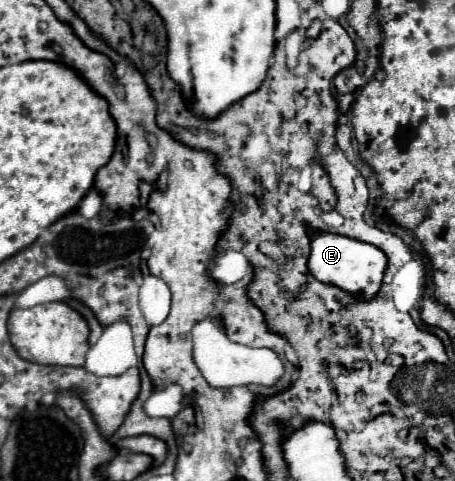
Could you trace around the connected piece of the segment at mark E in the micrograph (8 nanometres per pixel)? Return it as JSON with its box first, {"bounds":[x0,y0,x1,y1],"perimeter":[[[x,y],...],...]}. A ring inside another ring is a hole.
{"bounds":[309,231,387,299],"perimeter":[[[311,231],[309,233],[309,245],[311,245],[311,253],[309,253],[309,273],[323,281],[323,283],[333,283],[337,287],[341,287],[343,291],[349,291],[355,297],[361,299],[371,299],[375,297],[375,293],[381,287],[381,279],[383,279],[383,271],[387,267],[387,257],[381,249],[377,249],[375,245],[351,239],[351,237],[343,237],[337,233],[327,233],[327,231]]]}

